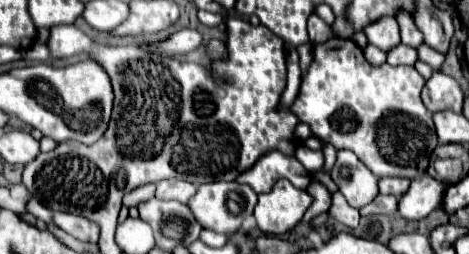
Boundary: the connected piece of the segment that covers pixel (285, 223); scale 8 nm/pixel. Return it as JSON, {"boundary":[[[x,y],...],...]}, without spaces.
{"boundary":[[[278,179],[270,193],[258,195],[254,209],[256,223],[266,235],[280,235],[290,231],[312,205],[312,195],[304,189],[296,189],[290,181]]]}

